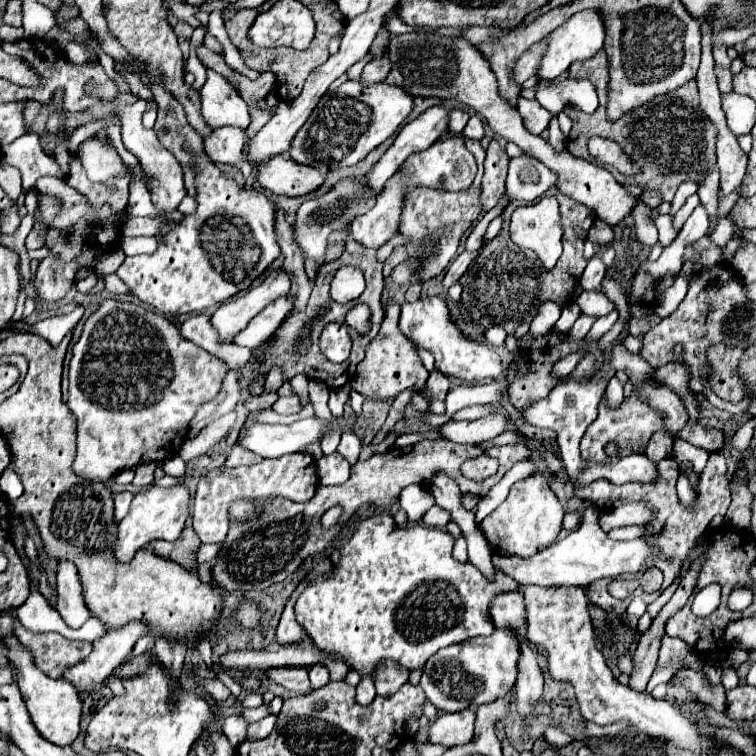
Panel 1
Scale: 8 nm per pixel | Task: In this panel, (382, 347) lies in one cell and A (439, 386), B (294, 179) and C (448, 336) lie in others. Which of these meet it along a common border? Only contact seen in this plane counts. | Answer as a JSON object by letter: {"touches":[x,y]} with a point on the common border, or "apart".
{"A":{"touches":[426,384]},"B":"apart","C":{"touches":[399,328]}}

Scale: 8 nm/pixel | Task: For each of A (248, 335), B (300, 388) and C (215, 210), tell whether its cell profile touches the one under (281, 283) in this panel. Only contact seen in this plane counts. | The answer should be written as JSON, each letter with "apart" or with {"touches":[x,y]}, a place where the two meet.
{"A":{"touches":[259,312]},"B":"apart","C":{"touches":[235,296]}}

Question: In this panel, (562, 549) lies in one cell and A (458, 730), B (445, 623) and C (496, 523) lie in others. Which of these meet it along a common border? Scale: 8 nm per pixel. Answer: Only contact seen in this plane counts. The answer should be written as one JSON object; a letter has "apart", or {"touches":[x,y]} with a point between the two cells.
{"A":"apart","B":{"touches":[507,575]},"C":{"touches":[522,555]}}

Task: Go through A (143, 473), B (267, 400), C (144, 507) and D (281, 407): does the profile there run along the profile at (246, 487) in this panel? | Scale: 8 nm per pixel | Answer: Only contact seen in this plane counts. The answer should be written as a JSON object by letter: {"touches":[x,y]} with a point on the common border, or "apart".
{"A":"apart","B":"apart","C":{"touches":[191,504]},"D":"apart"}

